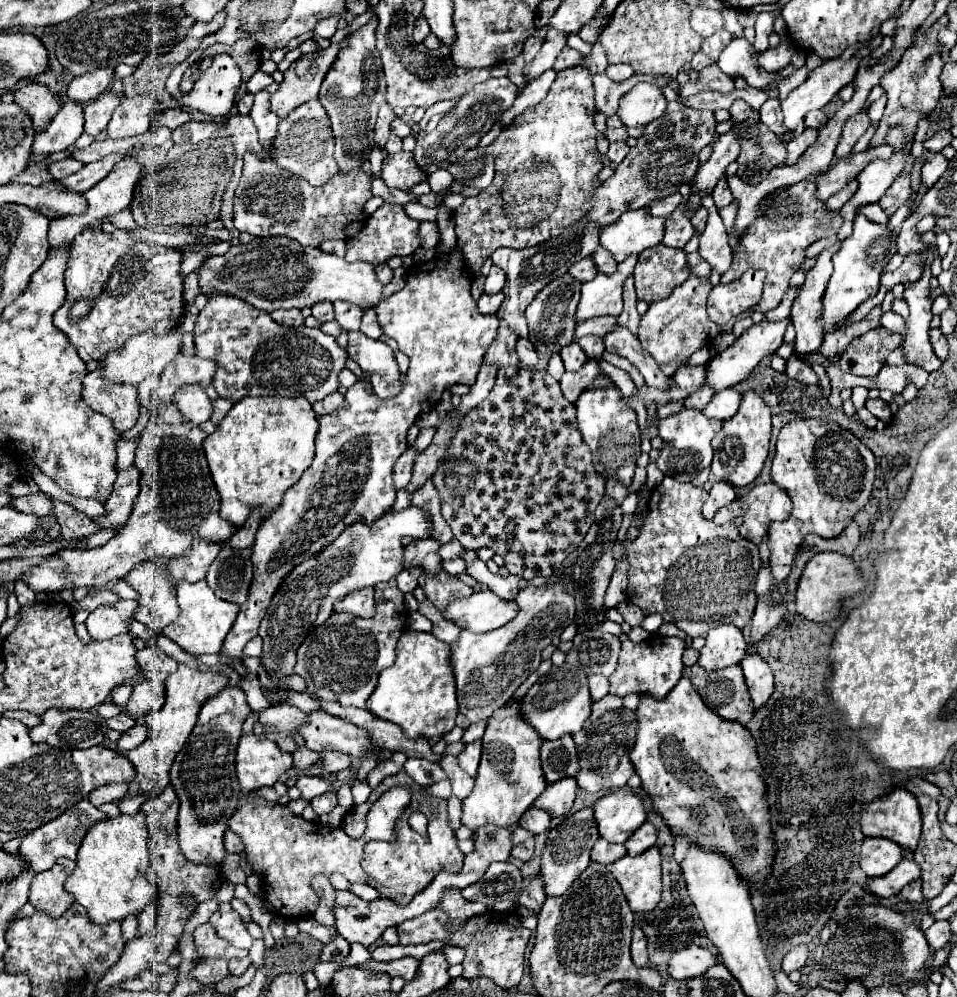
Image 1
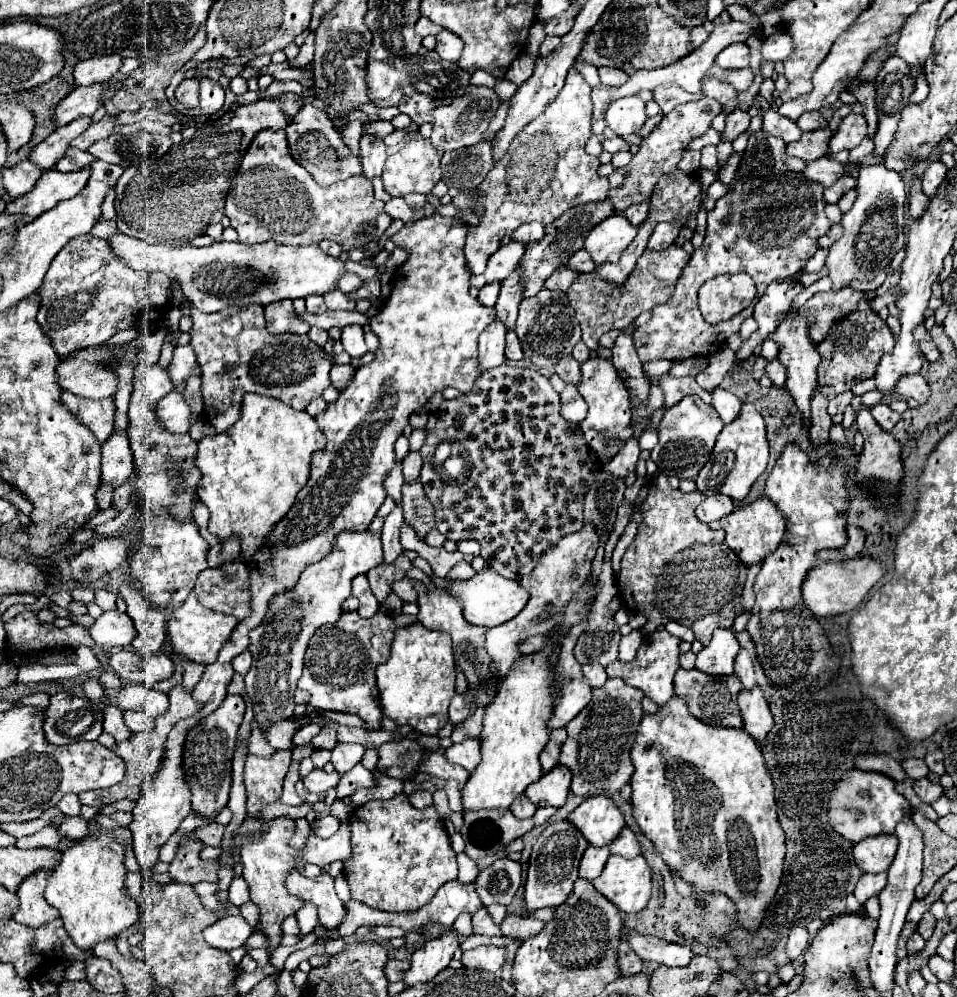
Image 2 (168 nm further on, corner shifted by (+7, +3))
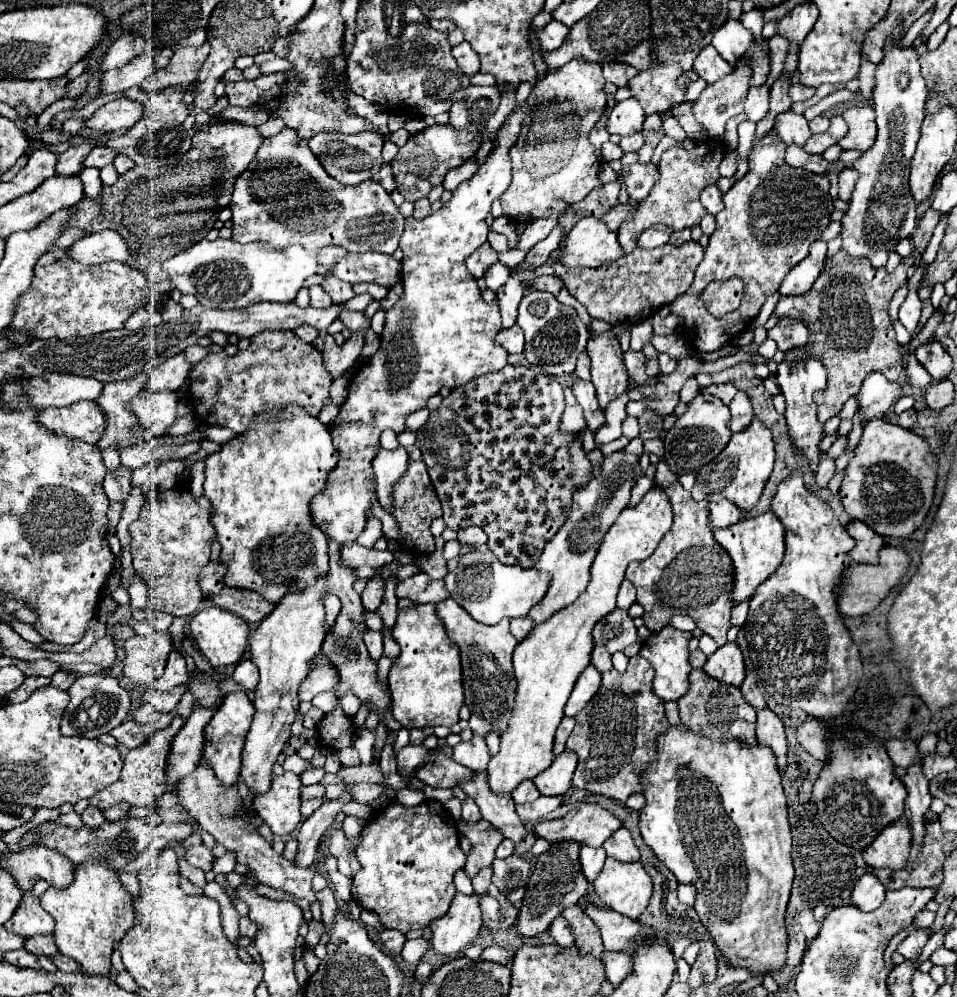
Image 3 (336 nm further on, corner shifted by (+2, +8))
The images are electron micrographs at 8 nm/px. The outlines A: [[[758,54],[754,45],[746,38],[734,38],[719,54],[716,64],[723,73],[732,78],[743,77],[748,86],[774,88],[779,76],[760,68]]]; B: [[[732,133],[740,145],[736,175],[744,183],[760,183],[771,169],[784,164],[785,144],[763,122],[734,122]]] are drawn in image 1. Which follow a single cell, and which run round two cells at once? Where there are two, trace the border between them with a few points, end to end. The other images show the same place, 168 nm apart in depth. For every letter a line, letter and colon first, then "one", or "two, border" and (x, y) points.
A: one
B: one

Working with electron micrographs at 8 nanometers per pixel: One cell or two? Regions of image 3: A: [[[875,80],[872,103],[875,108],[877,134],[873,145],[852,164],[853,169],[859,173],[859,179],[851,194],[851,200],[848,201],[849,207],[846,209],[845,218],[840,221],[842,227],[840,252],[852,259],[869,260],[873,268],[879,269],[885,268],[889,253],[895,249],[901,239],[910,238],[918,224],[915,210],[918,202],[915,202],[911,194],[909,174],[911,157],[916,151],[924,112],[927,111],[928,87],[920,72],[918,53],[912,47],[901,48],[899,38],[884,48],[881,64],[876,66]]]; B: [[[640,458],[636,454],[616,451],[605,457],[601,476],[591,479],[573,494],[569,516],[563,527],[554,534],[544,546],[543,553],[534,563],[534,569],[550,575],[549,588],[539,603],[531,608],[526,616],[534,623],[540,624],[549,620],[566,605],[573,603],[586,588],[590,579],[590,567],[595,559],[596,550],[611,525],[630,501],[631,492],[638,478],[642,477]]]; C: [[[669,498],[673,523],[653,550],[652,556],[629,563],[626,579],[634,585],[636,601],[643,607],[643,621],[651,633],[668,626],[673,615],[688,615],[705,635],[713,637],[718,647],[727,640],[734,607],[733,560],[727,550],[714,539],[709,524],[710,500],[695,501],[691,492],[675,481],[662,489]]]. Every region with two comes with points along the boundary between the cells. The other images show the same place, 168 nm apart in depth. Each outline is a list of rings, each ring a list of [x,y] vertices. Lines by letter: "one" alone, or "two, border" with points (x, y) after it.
A: one
B: one
C: one

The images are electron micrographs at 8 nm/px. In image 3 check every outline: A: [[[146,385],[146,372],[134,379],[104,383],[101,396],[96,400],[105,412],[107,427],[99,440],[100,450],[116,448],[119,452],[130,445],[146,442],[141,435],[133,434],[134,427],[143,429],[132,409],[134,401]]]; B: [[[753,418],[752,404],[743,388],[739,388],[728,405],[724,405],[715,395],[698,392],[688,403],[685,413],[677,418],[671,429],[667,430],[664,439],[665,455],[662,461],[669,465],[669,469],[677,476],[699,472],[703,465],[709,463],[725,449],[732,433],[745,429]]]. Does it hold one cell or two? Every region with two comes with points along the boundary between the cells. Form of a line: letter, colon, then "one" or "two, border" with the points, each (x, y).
A: one
B: two, border (728, 405), (730, 414), (729, 428), (732, 432)

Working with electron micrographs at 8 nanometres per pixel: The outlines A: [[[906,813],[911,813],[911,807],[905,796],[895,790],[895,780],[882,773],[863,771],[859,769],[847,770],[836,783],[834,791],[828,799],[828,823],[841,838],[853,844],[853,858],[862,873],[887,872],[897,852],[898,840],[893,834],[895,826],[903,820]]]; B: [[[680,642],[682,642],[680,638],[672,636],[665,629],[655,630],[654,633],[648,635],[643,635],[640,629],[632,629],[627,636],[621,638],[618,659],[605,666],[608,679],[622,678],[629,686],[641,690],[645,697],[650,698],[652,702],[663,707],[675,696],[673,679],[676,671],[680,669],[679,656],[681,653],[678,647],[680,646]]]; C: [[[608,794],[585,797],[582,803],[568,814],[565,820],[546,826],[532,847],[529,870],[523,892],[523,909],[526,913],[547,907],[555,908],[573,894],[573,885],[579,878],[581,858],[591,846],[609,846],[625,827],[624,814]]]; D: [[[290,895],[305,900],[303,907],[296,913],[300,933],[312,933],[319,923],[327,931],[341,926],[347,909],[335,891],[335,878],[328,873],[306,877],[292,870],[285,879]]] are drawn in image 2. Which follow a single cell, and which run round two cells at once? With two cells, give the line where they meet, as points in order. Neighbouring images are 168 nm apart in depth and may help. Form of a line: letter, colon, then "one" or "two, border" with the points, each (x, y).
A: two, border (892, 833), (871, 835), (853, 844)
B: two, border (643, 635), (636, 654), (630, 661), (617, 660)
C: two, border (564, 820), (567, 820), (575, 827), (589, 844)
D: two, border (305, 901), (309, 901), (316, 908), (319, 922)

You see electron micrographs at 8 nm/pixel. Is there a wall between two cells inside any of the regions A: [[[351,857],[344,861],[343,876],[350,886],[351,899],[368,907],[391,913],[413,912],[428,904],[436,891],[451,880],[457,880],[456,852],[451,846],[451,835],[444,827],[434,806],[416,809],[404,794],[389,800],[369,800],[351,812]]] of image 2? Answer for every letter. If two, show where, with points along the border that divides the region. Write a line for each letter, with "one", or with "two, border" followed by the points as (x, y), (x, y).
A: one

